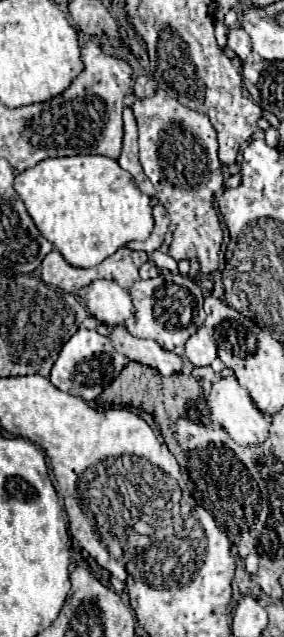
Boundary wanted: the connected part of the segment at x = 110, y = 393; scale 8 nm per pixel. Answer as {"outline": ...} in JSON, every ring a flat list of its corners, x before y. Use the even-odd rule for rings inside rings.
{"outline":[[128,362,124,366,124,370,114,378,114,382,98,396,98,406,114,406,114,404,124,404,124,406,136,406,146,410,156,423,157,429,164,437,168,449,174,458,178,460,178,464,184,468,186,466,186,452,180,450,180,446,176,440,175,423,184,410,194,408,198,410,198,406,204,406,204,394,202,388,198,384,198,380,192,374,174,374,171,376,162,376,158,374,158,370,144,366,140,362]]}

